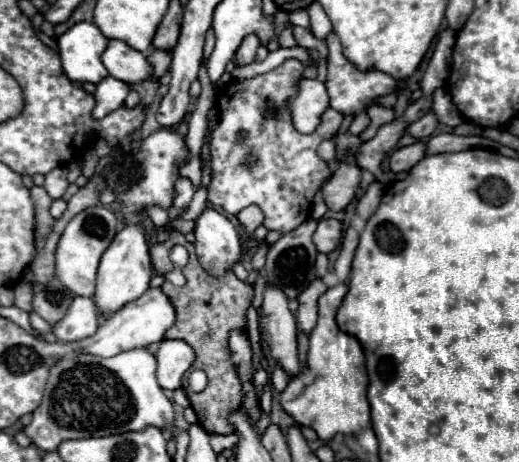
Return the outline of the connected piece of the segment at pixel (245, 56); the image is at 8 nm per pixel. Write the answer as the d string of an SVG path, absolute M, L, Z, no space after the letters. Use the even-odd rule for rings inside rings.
M246 36L240 44L240 48L236 50L236 56L234 56L234 64L236 66L246 66L250 62L254 62L256 58L256 50L258 50L260 42L256 36Z

